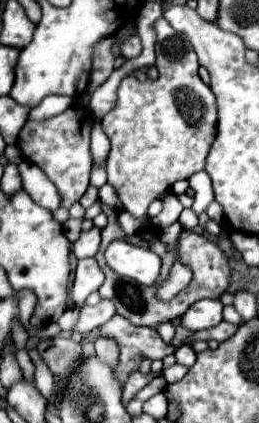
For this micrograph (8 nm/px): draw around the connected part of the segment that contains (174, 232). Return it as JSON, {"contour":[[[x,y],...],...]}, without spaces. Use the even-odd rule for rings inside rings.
{"contour":[[[178,221],[172,223],[172,225],[168,225],[168,227],[164,227],[164,229],[162,229],[162,241],[164,241],[166,245],[174,247],[176,241],[178,241],[178,231],[182,231],[182,225],[180,225]]]}

